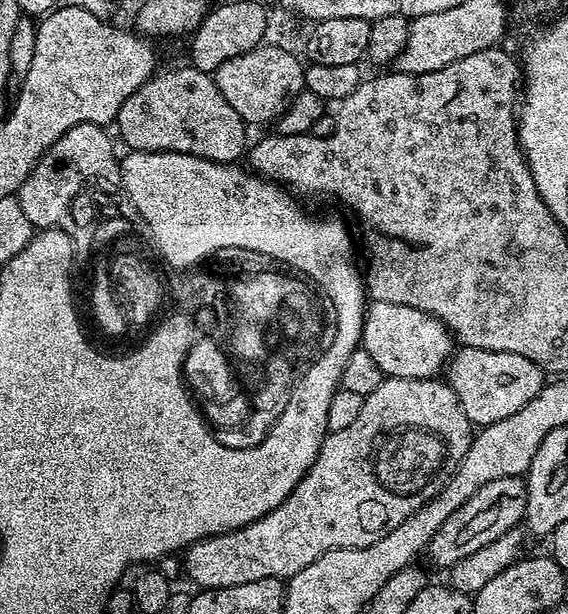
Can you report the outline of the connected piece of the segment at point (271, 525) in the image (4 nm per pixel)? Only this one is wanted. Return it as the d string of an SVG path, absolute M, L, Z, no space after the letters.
M384 376L381 387L377 387L377 391L373 391L368 397L363 398L361 412L357 415L357 419L353 419L352 425L343 428L342 431L328 433L321 443L321 451L317 455L313 467L309 467L309 471L301 479L301 483L297 483L297 487L285 499L285 503L281 503L281 507L269 511L269 515L265 515L245 527L234 529L231 533L219 533L215 537L207 537L204 541L192 545L190 549L186 550L185 556L182 558L182 572L185 577L187 573L188 579L193 584L199 585L195 587L200 590L237 587L241 583L253 583L257 579L269 579L270 577L290 579L293 575L297 575L297 571L309 567L309 563L316 561L322 553L328 553L334 549L369 547L381 538L387 537L389 531L393 531L393 527L398 527L405 519L409 519L409 515L413 515L413 511L417 511L422 505L429 503L429 499L433 499L447 486L448 479L457 471L461 459L465 459L465 451L469 451L472 436L471 421L465 415L465 411L461 411L461 403L446 380L429 377L409 379L408 377Z

